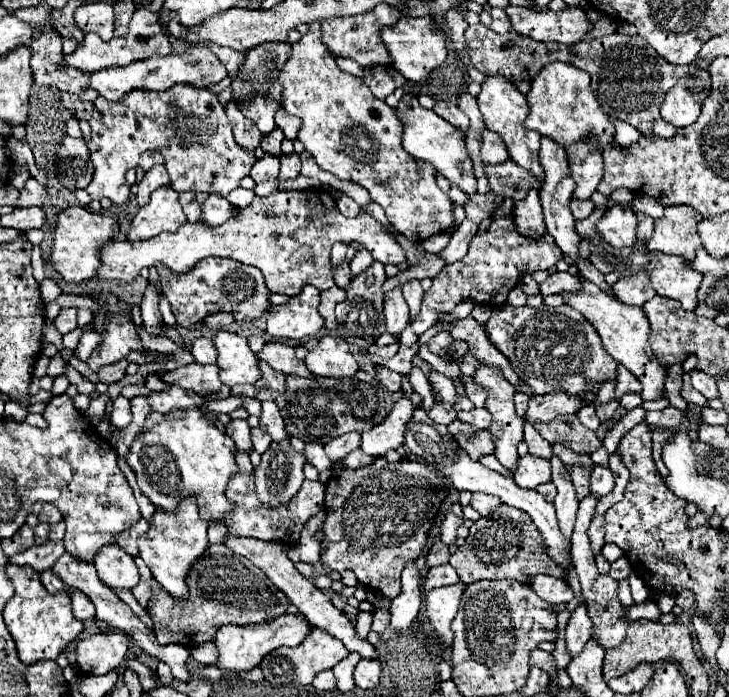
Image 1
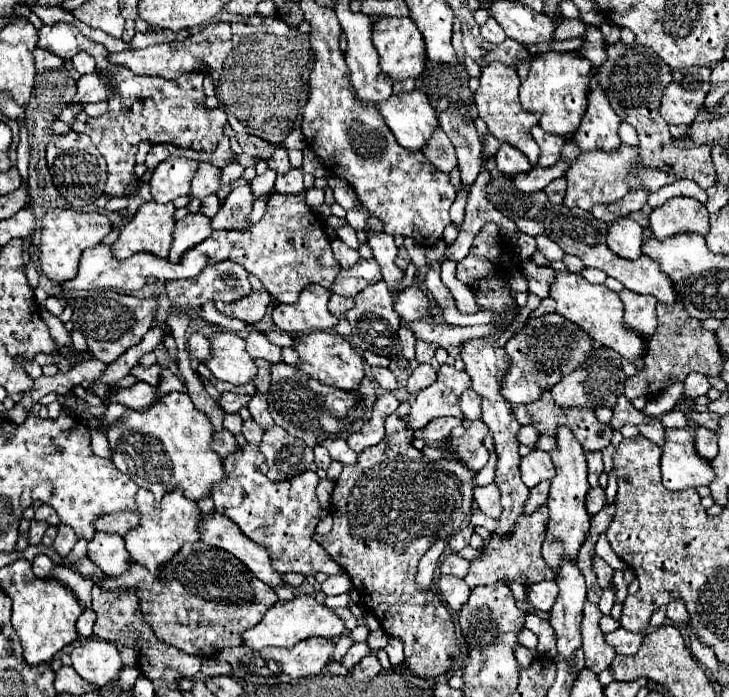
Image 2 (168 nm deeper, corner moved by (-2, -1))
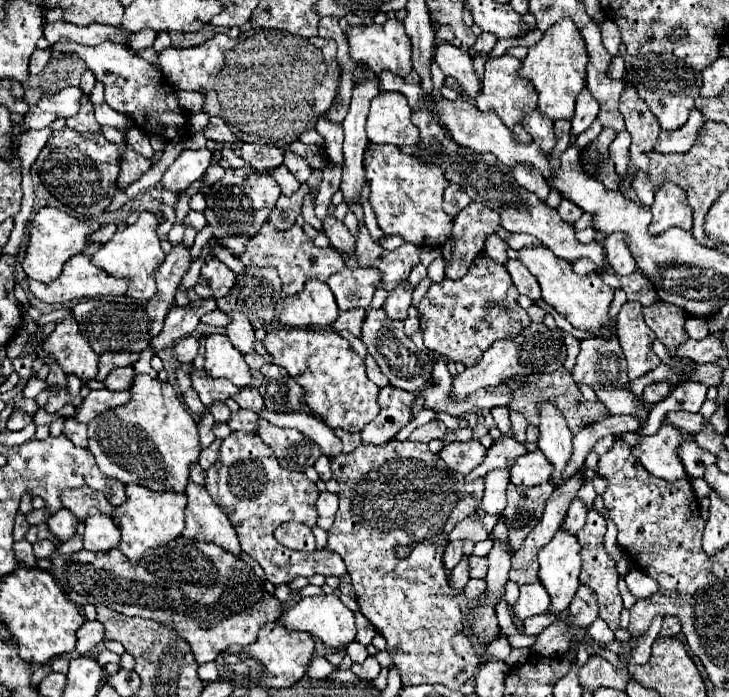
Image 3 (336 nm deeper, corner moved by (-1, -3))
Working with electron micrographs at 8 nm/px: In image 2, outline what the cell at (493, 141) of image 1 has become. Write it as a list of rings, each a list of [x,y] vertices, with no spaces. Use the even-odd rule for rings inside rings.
[[[501,144],[499,152],[495,154],[497,158],[497,168],[509,176],[517,176],[517,174],[527,174],[533,166],[529,164],[527,156],[523,152],[519,152],[517,148],[513,146],[507,146],[507,144]]]

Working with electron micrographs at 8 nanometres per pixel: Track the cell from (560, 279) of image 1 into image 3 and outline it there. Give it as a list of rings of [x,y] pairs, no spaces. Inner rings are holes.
[[[508,260],[506,270],[510,272],[510,276],[512,276],[512,280],[514,280],[514,286],[518,288],[520,294],[532,298],[534,302],[542,298],[542,294],[540,294],[540,284],[536,282],[536,278],[528,272],[528,268],[526,268],[520,260]]]

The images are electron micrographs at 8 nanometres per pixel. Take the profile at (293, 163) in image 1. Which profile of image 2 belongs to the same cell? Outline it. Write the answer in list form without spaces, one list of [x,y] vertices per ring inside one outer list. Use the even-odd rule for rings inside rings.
[[[289,170],[287,174],[279,174],[277,182],[275,182],[275,192],[279,192],[279,194],[305,194],[303,170]]]

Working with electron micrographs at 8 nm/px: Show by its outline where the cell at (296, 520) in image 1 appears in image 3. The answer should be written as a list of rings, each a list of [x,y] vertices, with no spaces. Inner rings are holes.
[[[232,432],[222,442],[218,462],[206,470],[204,488],[234,524],[242,550],[264,568],[266,578],[274,586],[292,582],[298,576],[310,578],[314,574],[322,574],[340,578],[342,574],[346,574],[344,560],[334,552],[298,552],[276,542],[274,530],[284,522],[302,522],[306,526],[316,526],[316,498],[320,492],[304,472],[284,470],[258,434]]]

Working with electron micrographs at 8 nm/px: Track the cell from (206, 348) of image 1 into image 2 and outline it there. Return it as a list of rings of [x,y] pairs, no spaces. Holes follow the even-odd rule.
[[[199,332],[191,334],[189,336],[189,354],[195,356],[197,360],[207,358],[207,354],[209,354],[209,340],[203,334],[199,334]]]

